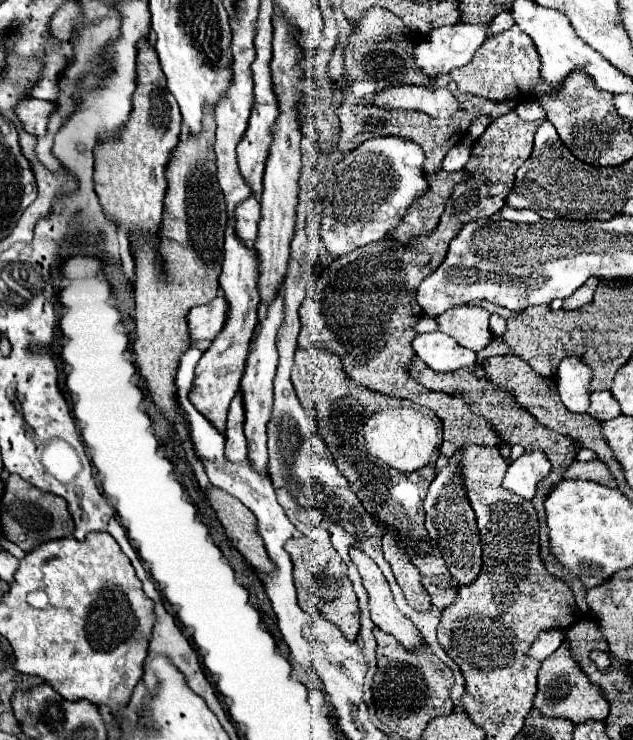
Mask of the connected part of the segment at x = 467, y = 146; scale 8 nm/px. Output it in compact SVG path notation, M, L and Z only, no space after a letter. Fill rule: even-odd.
M464 138L464 142L456 144L456 146L448 152L448 156L444 158L444 170L448 170L448 172L462 170L464 164L468 162L470 152L472 152L472 144L474 144L472 138Z

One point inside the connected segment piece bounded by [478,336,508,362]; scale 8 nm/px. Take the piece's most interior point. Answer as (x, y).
(497, 348)

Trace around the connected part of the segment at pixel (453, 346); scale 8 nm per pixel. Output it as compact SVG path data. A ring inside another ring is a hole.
M418 334L412 340L416 356L422 358L436 372L452 372L458 368L472 367L476 354L460 348L456 340L446 334Z

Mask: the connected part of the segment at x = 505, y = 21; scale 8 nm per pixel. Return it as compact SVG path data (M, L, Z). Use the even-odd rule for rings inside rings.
M500 12L500 14L494 16L492 22L488 24L486 34L488 34L488 36L496 36L496 34L500 34L500 32L512 28L512 26L514 26L514 24L512 24L512 14L510 14L510 12Z

